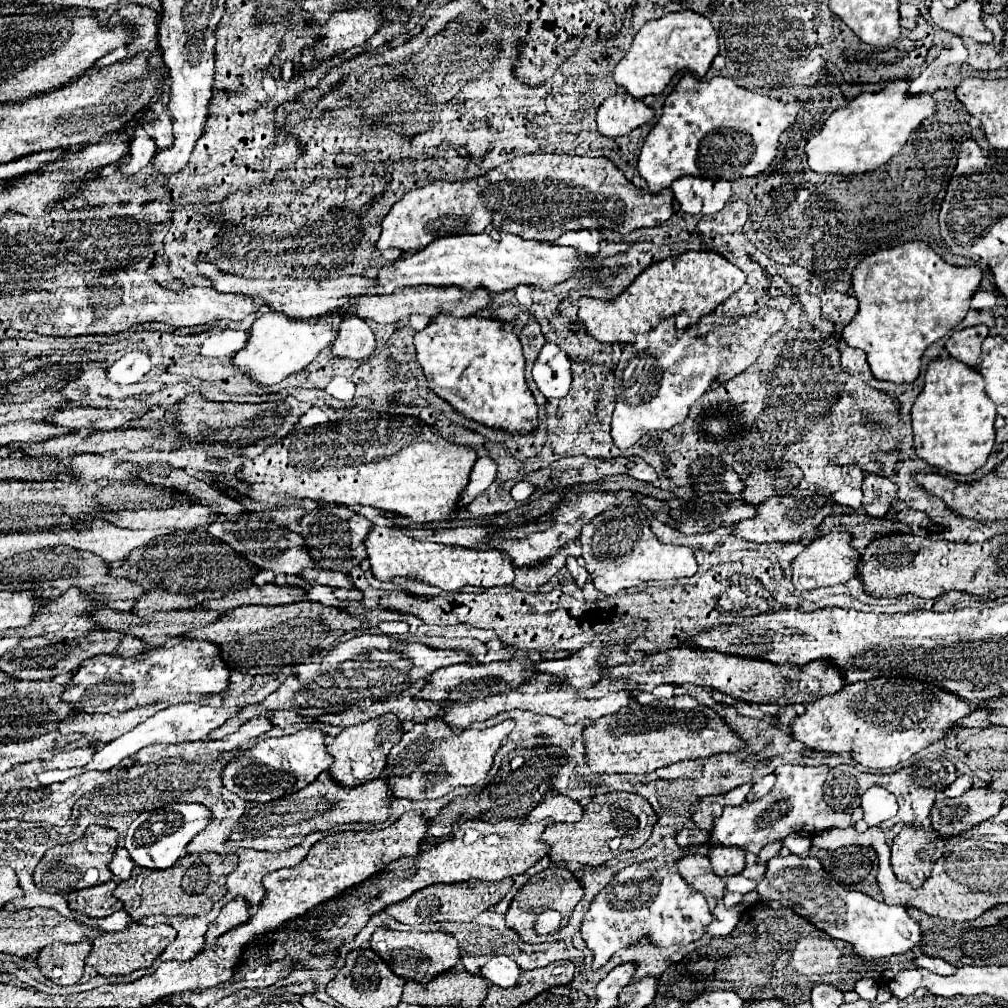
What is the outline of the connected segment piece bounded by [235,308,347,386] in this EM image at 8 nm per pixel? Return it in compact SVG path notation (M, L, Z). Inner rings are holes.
M343 308L325 312L311 320L293 320L283 312L267 312L261 318L257 318L255 324L251 326L251 336L245 348L239 350L235 356L235 366L241 372L251 374L263 386L277 384L287 378L287 370L289 374L303 370L321 350L331 346L337 336L337 328L345 320L345 316L347 314ZM287 356L289 356L289 362L287 362Z

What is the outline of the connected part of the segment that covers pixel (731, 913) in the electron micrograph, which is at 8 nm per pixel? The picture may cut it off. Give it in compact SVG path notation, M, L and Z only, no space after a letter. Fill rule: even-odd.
M717 900L717 906L713 910L713 922L705 928L705 932L711 934L711 936L727 936L727 934L731 934L745 910L746 907L742 903L727 908L723 904L723 900Z

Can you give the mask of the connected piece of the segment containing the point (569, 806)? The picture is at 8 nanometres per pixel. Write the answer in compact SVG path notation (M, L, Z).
M549 794L535 810L527 816L531 822L551 818L551 822L577 822L583 818L583 806L563 794Z

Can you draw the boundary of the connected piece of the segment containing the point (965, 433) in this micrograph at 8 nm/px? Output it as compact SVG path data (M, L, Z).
M935 358L925 372L925 386L917 396L911 418L915 452L921 460L955 474L973 474L981 468L995 444L995 404L985 394L981 374L957 358Z

